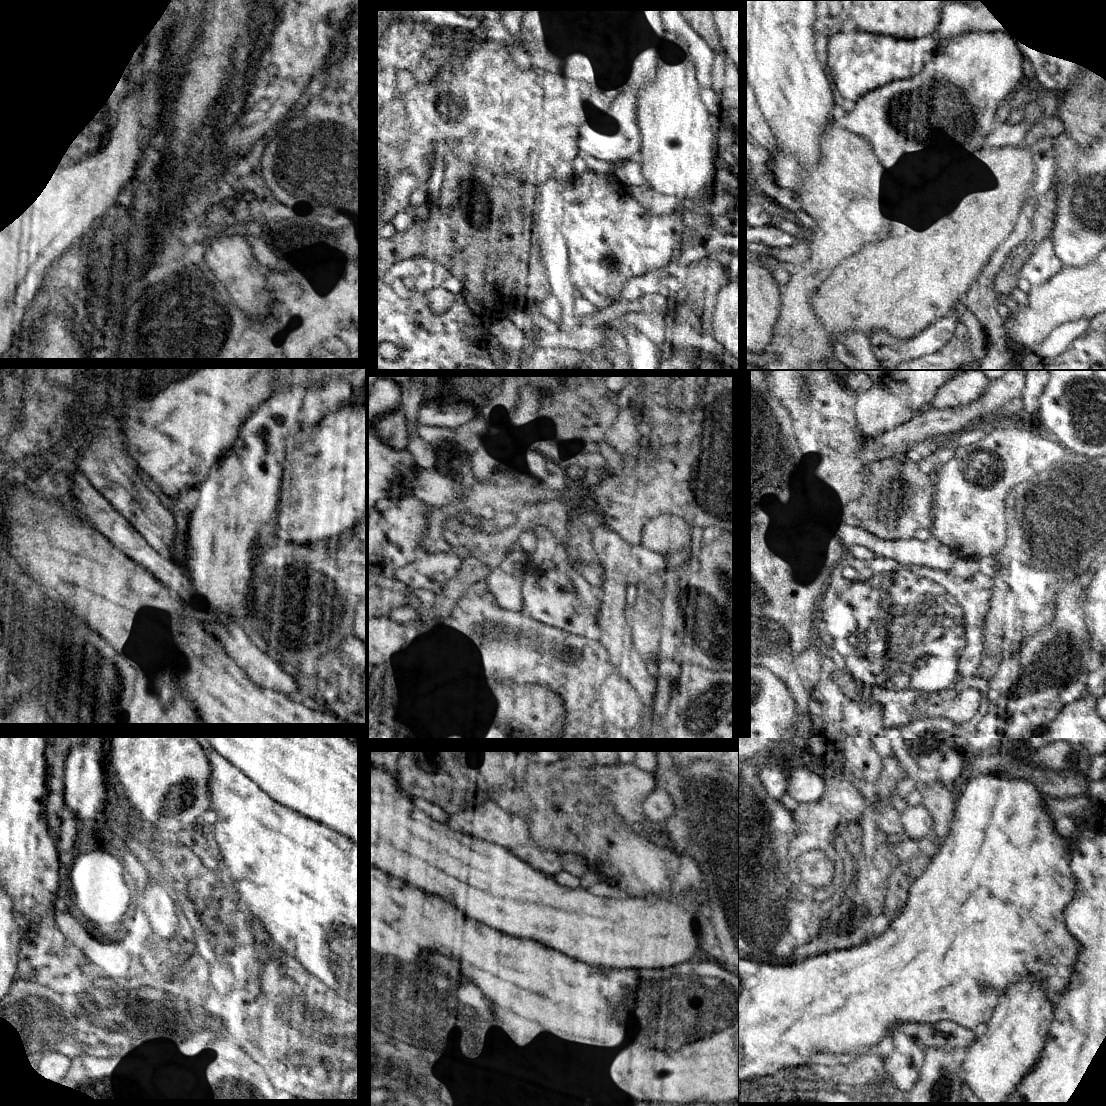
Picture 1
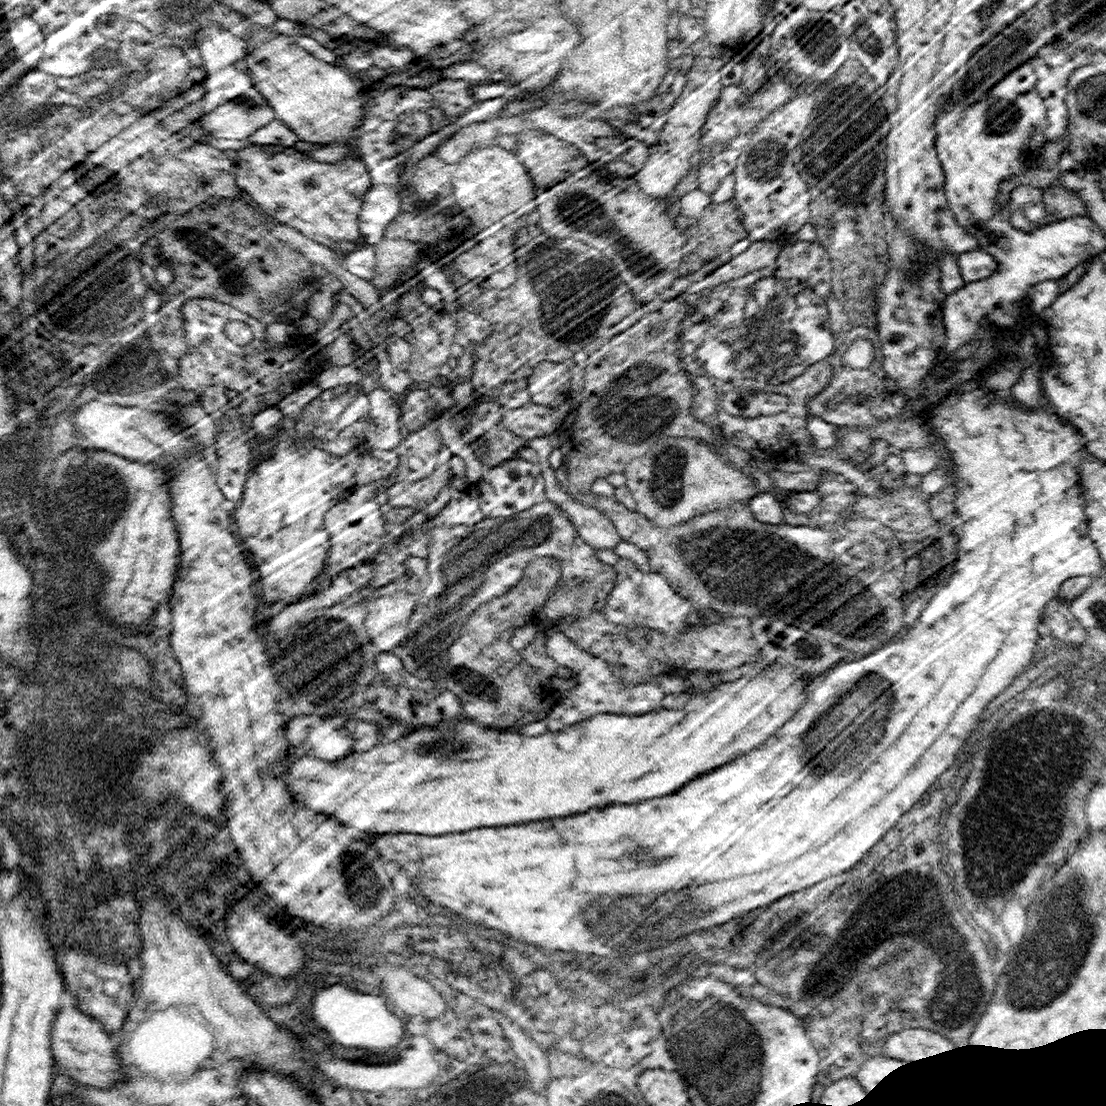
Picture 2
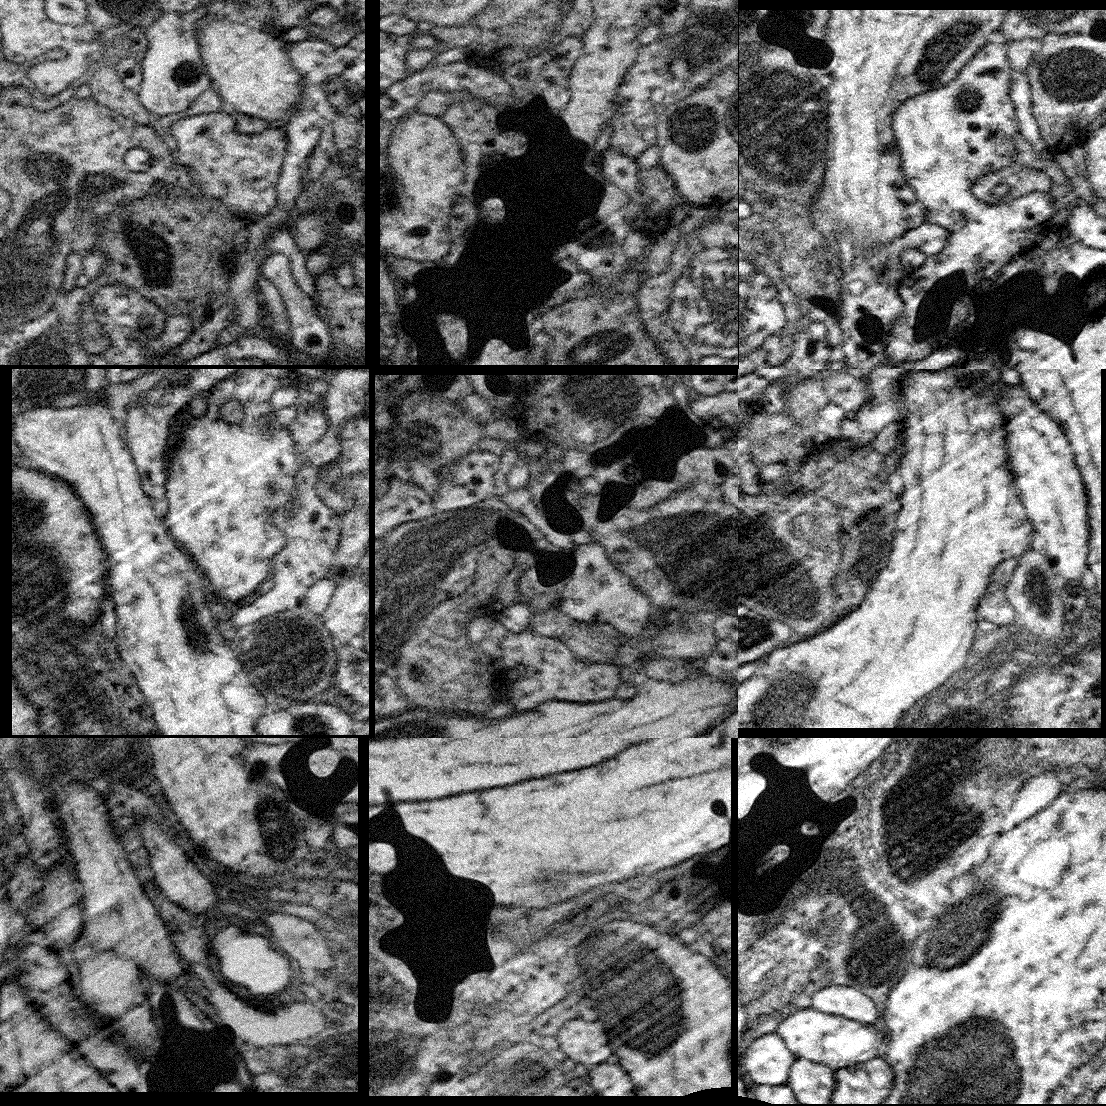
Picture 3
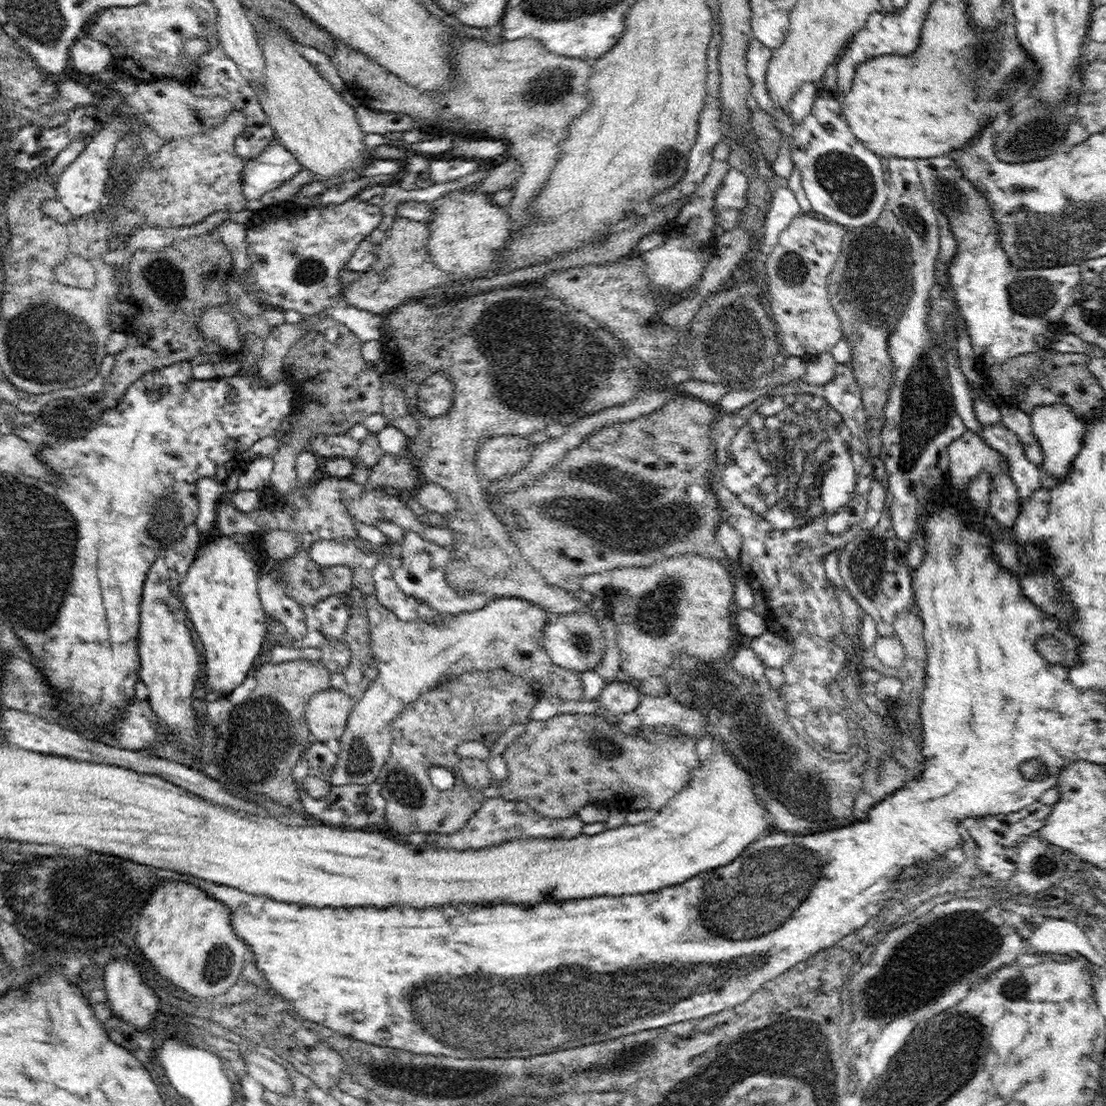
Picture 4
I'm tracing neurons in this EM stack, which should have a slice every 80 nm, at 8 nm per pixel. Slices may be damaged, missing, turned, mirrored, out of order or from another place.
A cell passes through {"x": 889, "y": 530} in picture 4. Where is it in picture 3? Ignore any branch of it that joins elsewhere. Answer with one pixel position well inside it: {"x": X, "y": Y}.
{"x": 815, "y": 366}

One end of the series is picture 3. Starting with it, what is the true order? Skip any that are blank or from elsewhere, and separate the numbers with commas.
3, 2, 1, 4

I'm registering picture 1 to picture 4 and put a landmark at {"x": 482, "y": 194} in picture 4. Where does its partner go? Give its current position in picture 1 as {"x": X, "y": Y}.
{"x": 773, "y": 259}

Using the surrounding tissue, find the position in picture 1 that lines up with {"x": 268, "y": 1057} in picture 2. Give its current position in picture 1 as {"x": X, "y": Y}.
{"x": 21, "y": 849}

